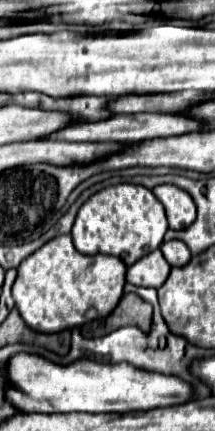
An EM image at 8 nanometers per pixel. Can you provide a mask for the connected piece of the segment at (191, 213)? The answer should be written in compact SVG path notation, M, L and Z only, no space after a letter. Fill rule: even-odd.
M161 184L153 188L153 194L165 206L169 228L181 230L191 226L191 222L195 220L195 206L193 206L193 198L185 190L173 184Z

